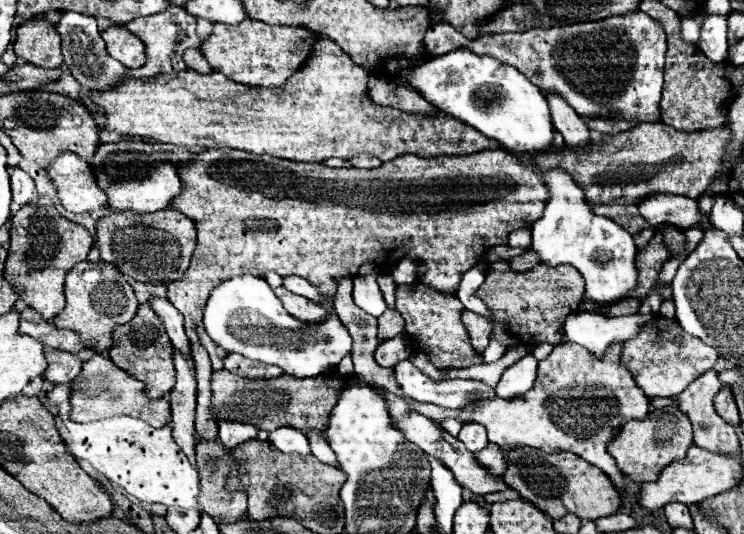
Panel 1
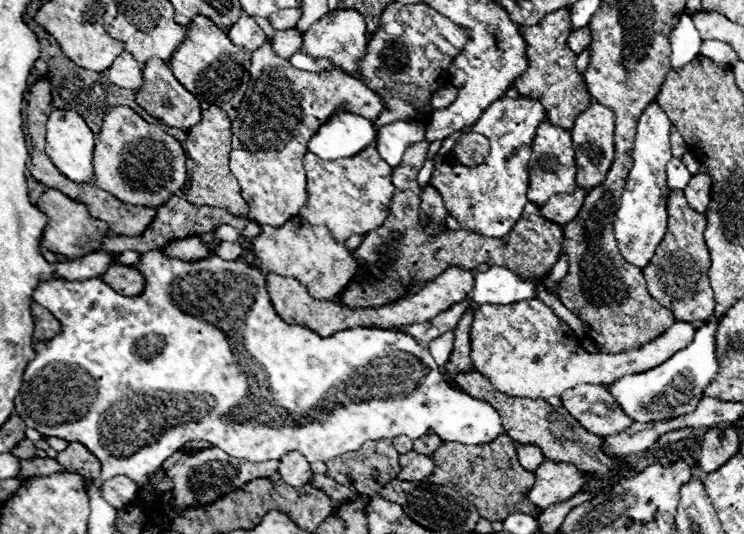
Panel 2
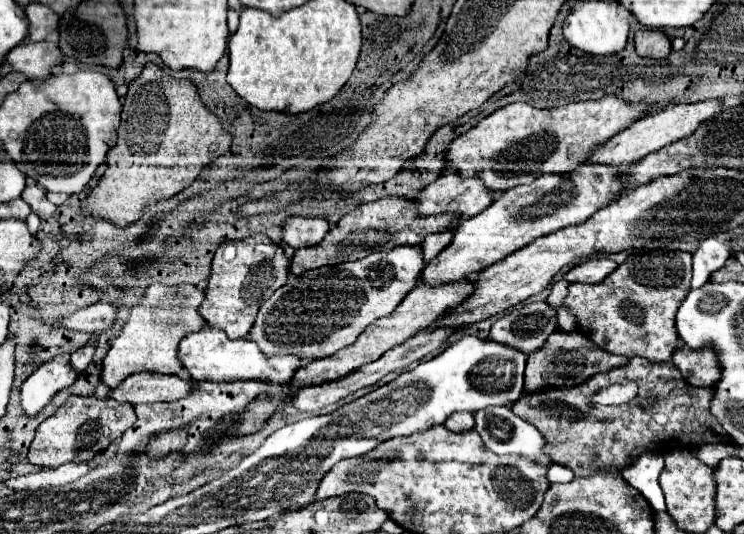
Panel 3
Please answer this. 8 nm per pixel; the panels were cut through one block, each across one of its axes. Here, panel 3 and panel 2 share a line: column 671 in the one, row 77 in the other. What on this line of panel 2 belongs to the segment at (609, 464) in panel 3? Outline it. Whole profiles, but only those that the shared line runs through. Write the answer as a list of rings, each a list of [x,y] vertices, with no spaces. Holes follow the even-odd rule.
[[[390,4],[382,12],[380,28],[372,34],[366,56],[360,60],[362,80],[378,96],[382,96],[386,108],[374,120],[374,132],[382,126],[398,120],[414,120],[428,124],[430,120],[430,98],[436,90],[450,84],[448,66],[454,56],[462,52],[468,42],[468,28],[450,22],[438,10],[426,4]]]

